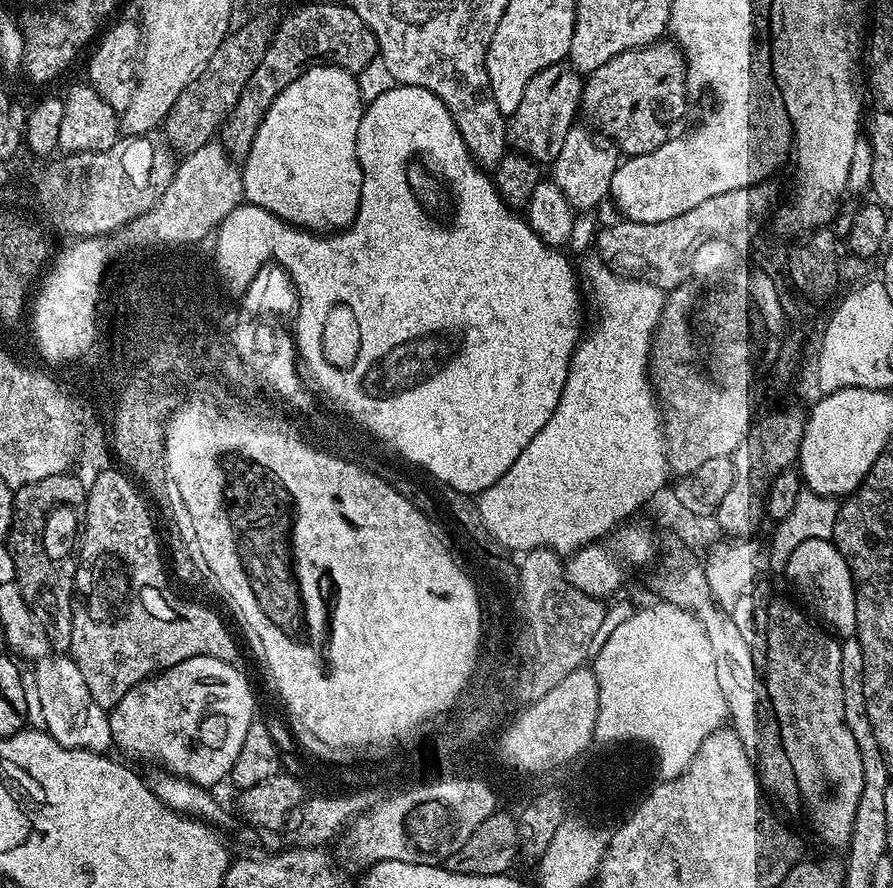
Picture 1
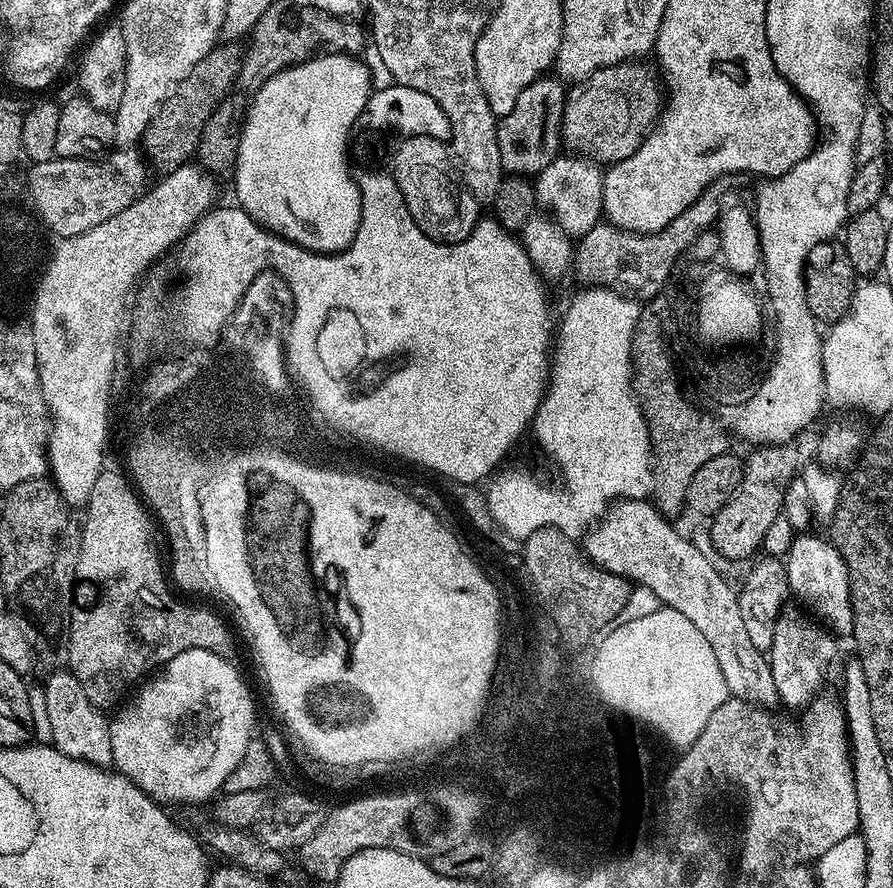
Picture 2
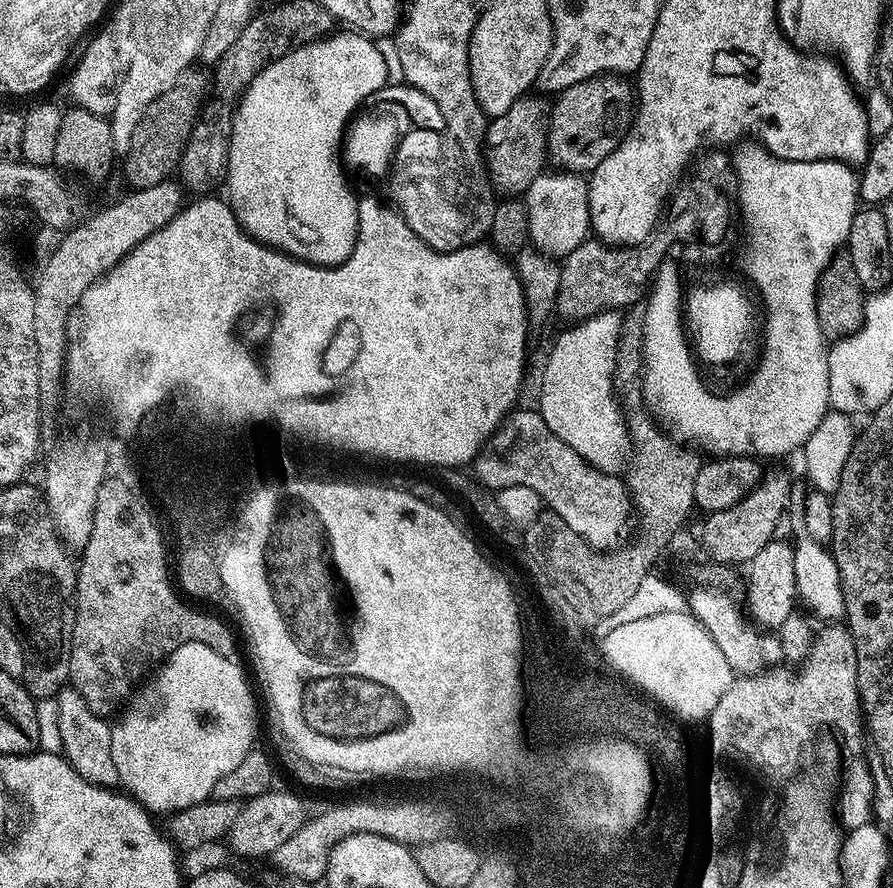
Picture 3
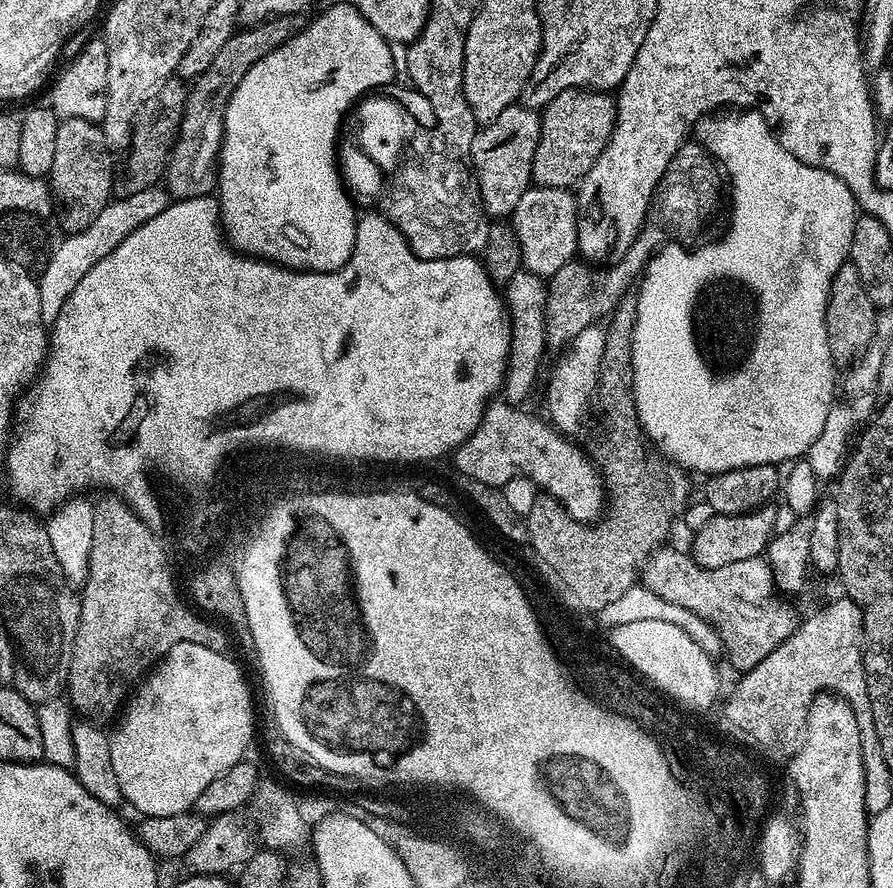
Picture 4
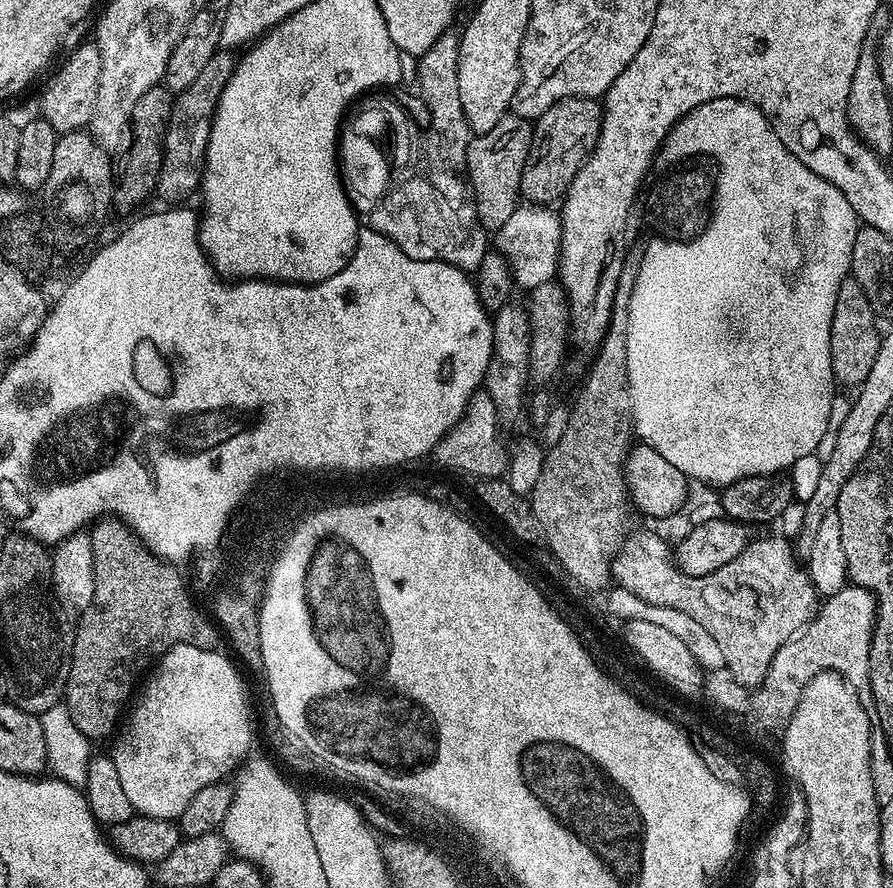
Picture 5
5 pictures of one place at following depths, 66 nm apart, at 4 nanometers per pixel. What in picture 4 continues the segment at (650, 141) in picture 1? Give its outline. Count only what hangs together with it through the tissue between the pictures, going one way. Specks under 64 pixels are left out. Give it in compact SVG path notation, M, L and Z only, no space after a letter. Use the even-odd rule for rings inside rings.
M571 88L562 90L558 98L554 98L542 110L538 146L532 159L532 182L538 188L567 188L579 185L584 175L598 162L602 150L610 142L612 132L616 128L616 101L607 91L591 88Z

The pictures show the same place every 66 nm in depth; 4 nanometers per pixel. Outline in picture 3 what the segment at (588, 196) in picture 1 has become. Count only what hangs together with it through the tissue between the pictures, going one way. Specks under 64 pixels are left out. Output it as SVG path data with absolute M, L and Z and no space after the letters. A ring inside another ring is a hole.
M545 170L530 182L522 199L528 211L528 239L539 251L553 258L563 258L589 239L592 223L588 181L581 173Z

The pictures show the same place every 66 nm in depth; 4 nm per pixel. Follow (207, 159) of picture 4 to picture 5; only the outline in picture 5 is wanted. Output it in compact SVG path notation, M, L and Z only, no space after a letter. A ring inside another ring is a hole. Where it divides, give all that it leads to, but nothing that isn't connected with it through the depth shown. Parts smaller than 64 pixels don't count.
M217 50L206 62L202 74L198 74L197 80L192 85L186 86L175 97L172 113L166 121L164 129L164 161L161 172L158 174L155 195L161 196L168 206L176 206L184 200L192 191L199 189L204 174L204 155L210 142L210 130L212 119L218 106L218 98L222 98L222 90L226 90L226 82L236 69L237 57L228 50Z

